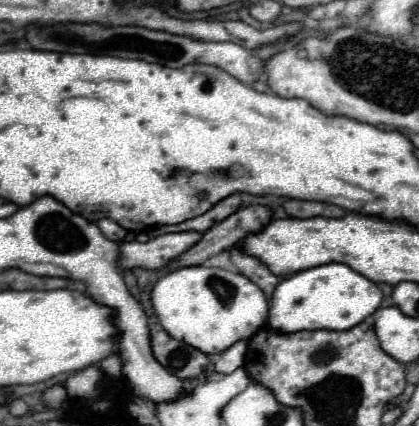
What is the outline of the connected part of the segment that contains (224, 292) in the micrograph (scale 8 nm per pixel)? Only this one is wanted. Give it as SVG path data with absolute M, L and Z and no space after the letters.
M190 266L162 276L152 288L152 308L160 326L204 354L220 354L238 340L254 336L268 320L268 302L262 290L242 274L222 268Z

